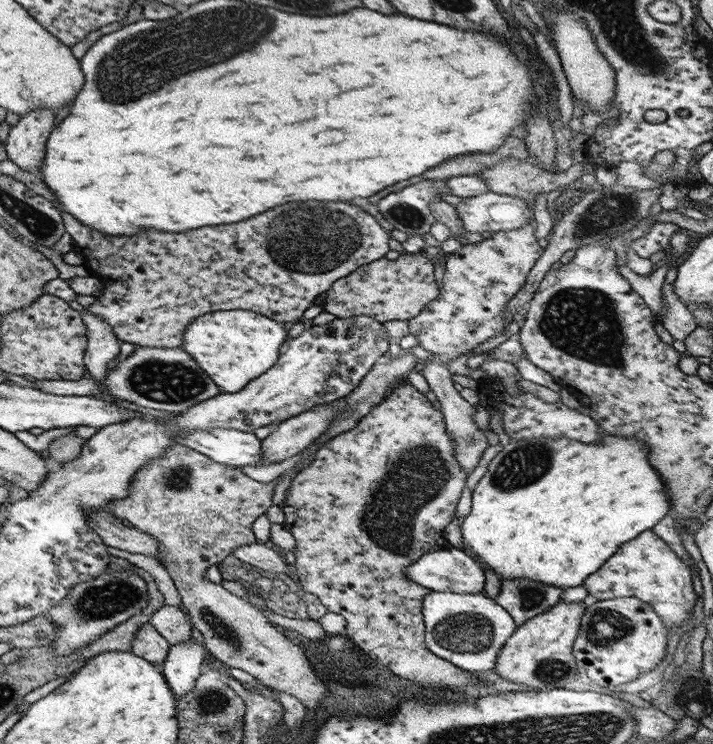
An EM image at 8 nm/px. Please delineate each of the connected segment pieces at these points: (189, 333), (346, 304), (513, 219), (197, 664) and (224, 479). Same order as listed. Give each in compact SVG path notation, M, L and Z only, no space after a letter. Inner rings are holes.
M251 310L206 312L184 332L182 348L226 394L240 392L254 378L278 362L288 338L283 324Z
M424 251L416 254L402 254L396 260L380 258L361 266L349 276L336 280L326 292L323 310L336 318L350 318L368 315L384 323L388 320L410 320L424 308L425 304L436 299L439 287L434 278L434 265Z
M490 191L466 197L456 205L457 218L469 233L517 230L529 224L533 212L524 198Z
M193 637L186 644L170 646L166 660L162 662L162 674L176 700L186 696L200 676L206 652L204 646Z
M181 444L170 445L160 457L150 459L134 473L132 485L128 487L129 494L121 500L111 500L110 511L118 519L128 521L134 529L150 534L154 540L158 540L160 558L180 593L182 609L190 618L193 627L200 632L206 649L215 658L230 667L248 672L267 687L300 699L305 708L316 711L314 706L324 698L326 686L316 684L320 680L316 672L310 668L304 650L292 644L283 631L280 631L279 627L276 627L260 609L230 593L221 584L211 582L204 577L210 566L221 563L234 549L256 543L252 524L274 505L272 494L276 483L278 478L271 482L258 482L236 466L220 464L194 448Z

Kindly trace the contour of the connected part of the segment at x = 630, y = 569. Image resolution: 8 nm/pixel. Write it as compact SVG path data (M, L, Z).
M652 529L644 530L634 540L620 545L618 552L596 572L588 574L582 584L588 587L588 594L600 601L632 596L652 605L668 631L690 620L697 600L691 569Z

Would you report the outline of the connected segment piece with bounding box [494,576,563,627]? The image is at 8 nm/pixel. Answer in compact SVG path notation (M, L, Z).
M498 578L501 582L500 594L494 601L510 613L518 627L536 615L547 612L563 596L562 588L534 582L528 578Z

